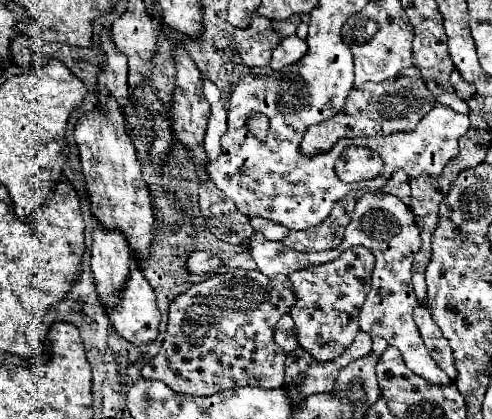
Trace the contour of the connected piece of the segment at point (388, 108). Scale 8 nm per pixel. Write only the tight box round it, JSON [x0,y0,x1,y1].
[301,67,435,153]

